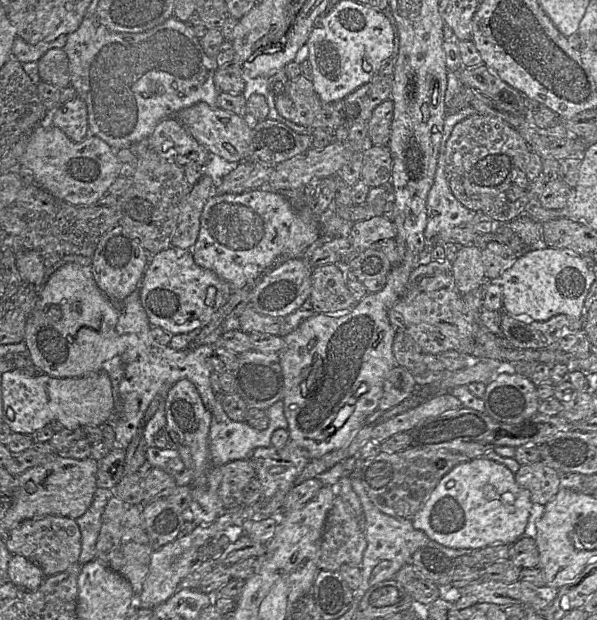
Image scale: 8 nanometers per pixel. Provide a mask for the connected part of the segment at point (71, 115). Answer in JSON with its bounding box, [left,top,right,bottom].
[52,96,91,143]

